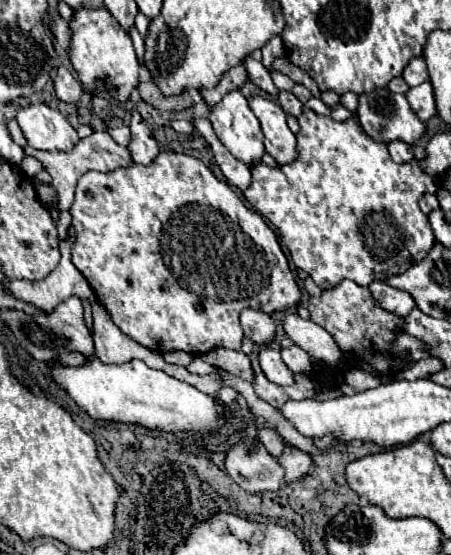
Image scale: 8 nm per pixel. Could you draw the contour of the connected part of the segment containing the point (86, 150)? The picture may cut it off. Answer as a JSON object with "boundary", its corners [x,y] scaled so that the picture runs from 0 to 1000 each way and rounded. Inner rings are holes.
{"boundary":[[[208,238],[204,245],[195,249],[182,249],[160,274],[102,274],[93,270],[75,270],[75,267],[53,267],[53,274],[62,281],[75,281],[93,292],[102,308],[111,314],[115,321],[115,335],[124,342],[124,357],[111,364],[115,375],[129,375],[129,378],[151,378],[164,364],[164,332],[169,324],[195,310],[195,306],[213,306],[213,310],[248,310],[266,299],[288,299],[297,288],[288,281],[288,270],[284,263],[266,263],[253,256],[253,249],[239,241],[239,238]]]}

